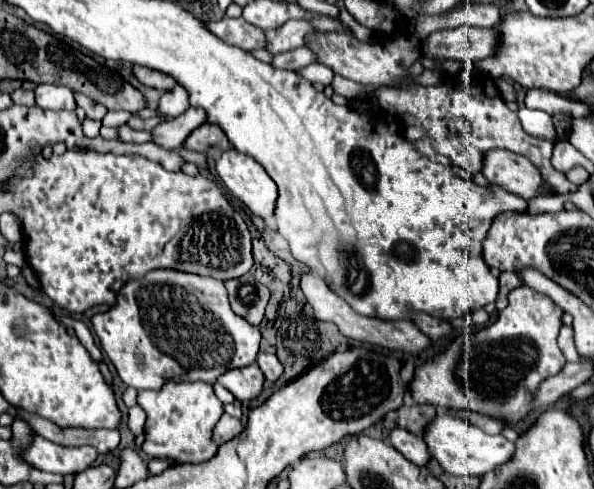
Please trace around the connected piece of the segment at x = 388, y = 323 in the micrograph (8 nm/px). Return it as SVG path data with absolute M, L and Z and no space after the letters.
M306 272L300 276L300 288L302 288L308 304L314 308L314 316L318 320L334 322L340 328L340 332L352 340L384 346L390 350L404 350L404 352L420 352L430 344L430 338L422 336L422 332L418 332L418 328L414 328L414 324L410 324L408 320L378 320L378 318L368 318L368 316L356 314L350 308L350 304L344 298L340 298L336 292L332 292L328 288L328 284L314 272Z

